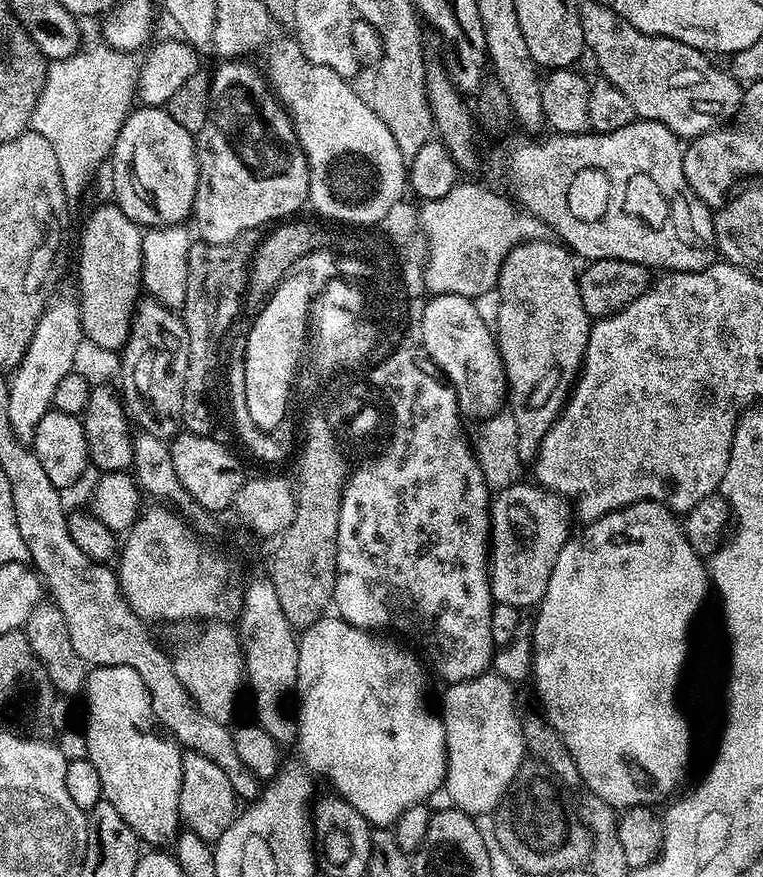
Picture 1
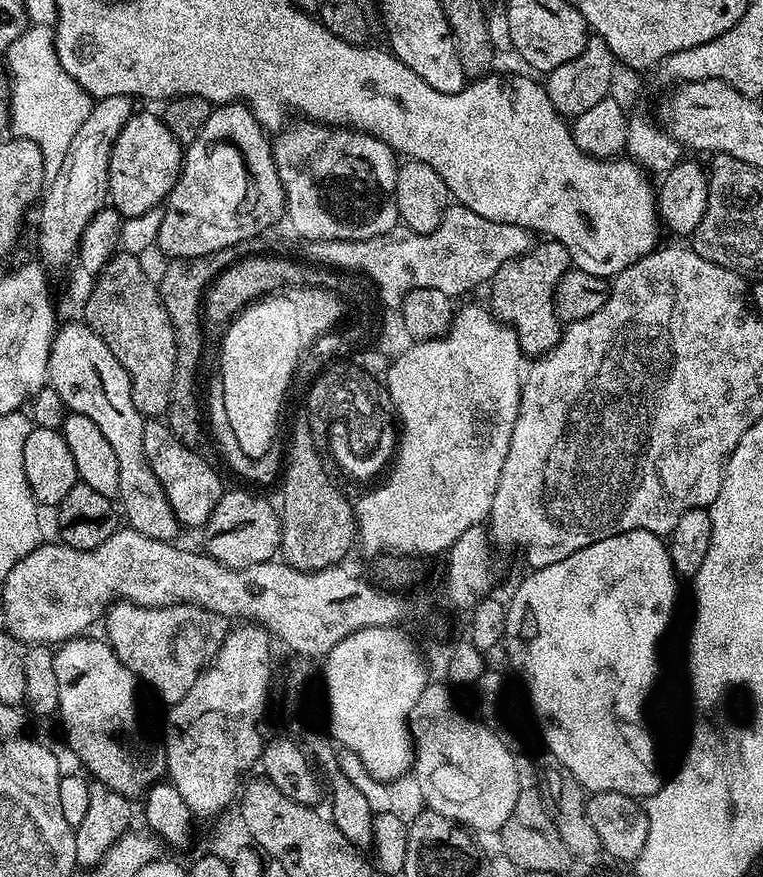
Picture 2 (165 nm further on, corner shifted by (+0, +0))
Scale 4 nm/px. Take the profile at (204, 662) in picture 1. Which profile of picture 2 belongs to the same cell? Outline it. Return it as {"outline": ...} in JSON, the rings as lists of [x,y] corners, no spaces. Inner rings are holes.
{"outline":[[[114,603],[103,617],[102,625],[108,631],[106,642],[115,650],[116,657],[129,668],[137,681],[149,684],[162,699],[165,705],[177,704],[194,686],[194,682],[204,673],[204,669],[216,659],[220,647],[228,637],[230,624],[218,613],[208,612],[204,608],[188,604],[174,605],[171,608],[147,608],[132,603]]]}

